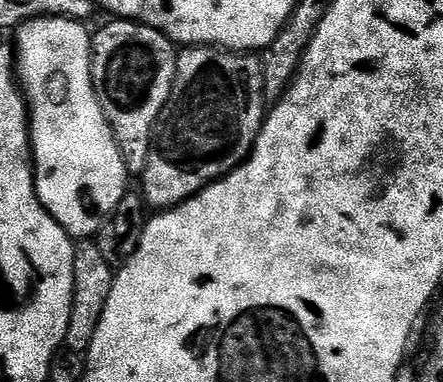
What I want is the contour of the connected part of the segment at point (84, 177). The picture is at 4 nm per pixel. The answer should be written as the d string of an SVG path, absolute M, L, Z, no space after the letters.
M62 17L33 19L17 28L16 78L30 120L30 150L38 200L71 237L94 237L128 194L128 176L112 129L98 104L94 88L92 31L85 22Z

